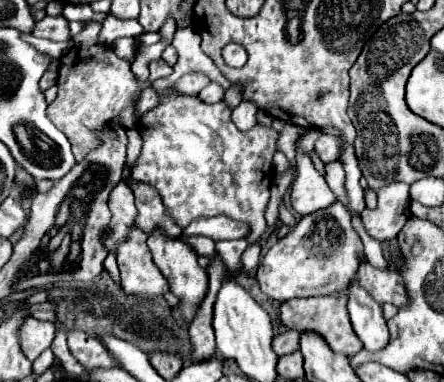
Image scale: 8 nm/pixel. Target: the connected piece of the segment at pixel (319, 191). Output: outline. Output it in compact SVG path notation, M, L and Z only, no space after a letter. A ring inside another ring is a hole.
M304 150L296 152L296 162L298 162L298 176L292 184L292 208L300 214L312 214L316 210L324 210L338 202L336 194L330 190L326 184L324 176L316 172L316 168L310 162L310 156Z

